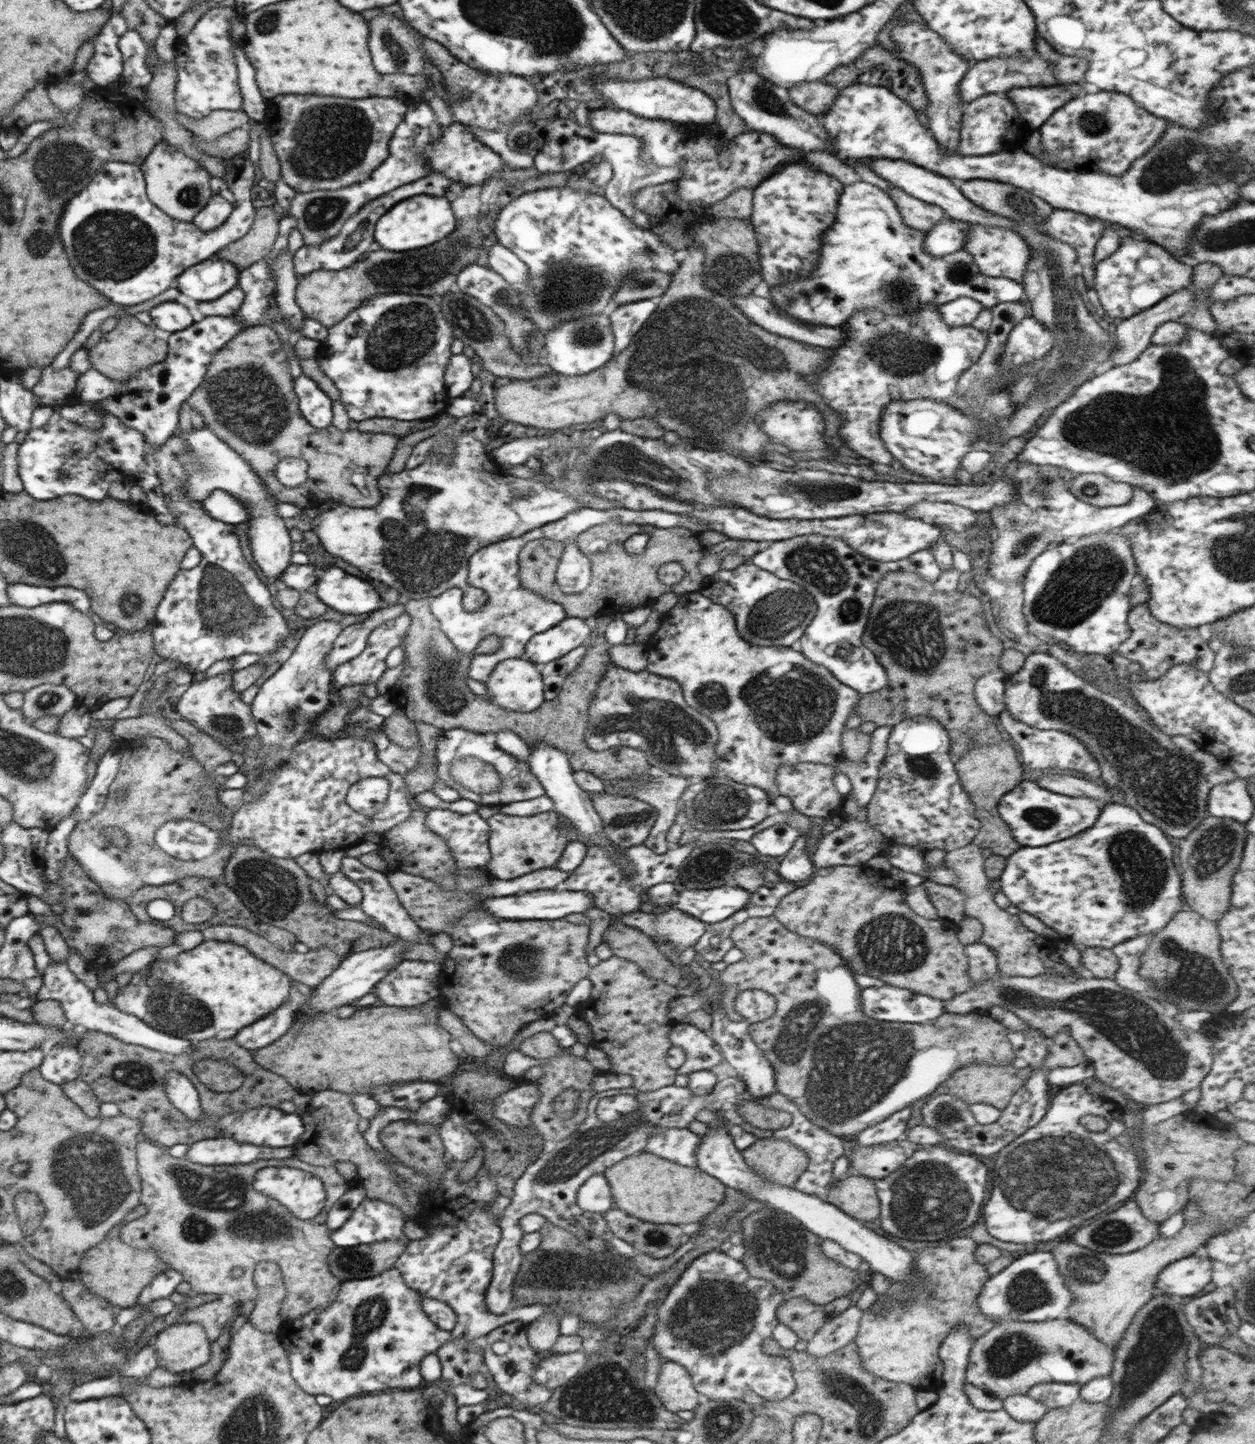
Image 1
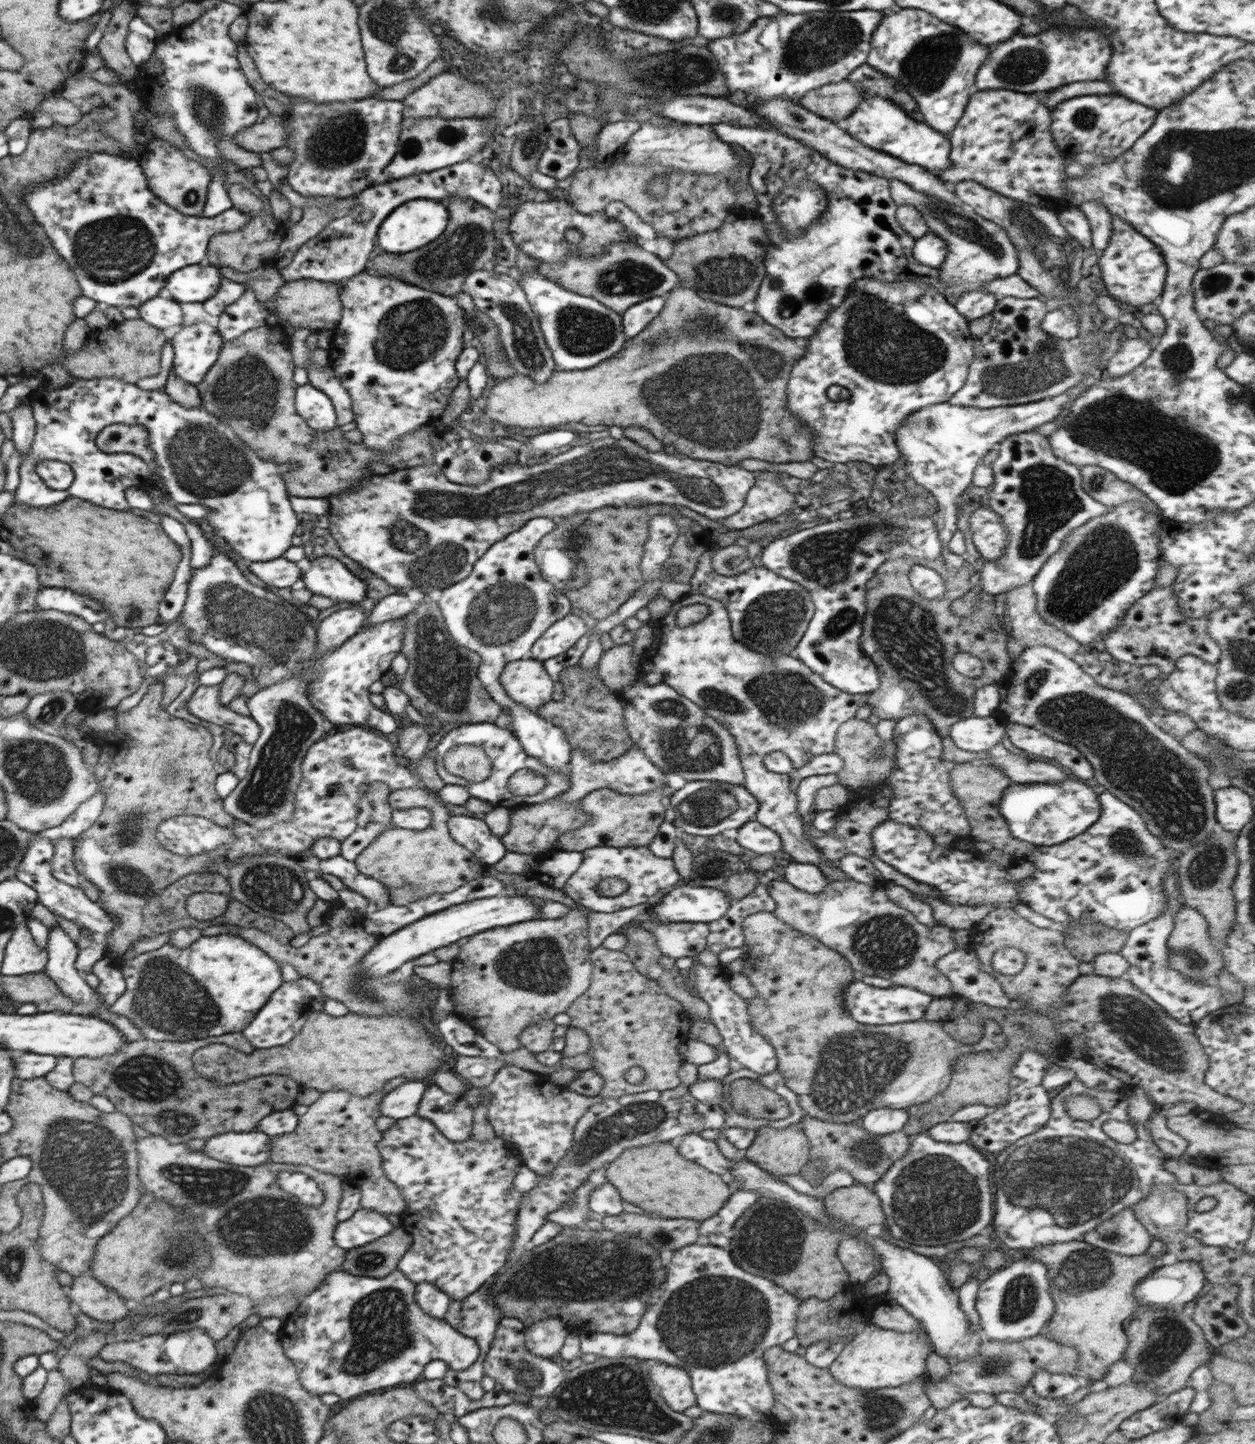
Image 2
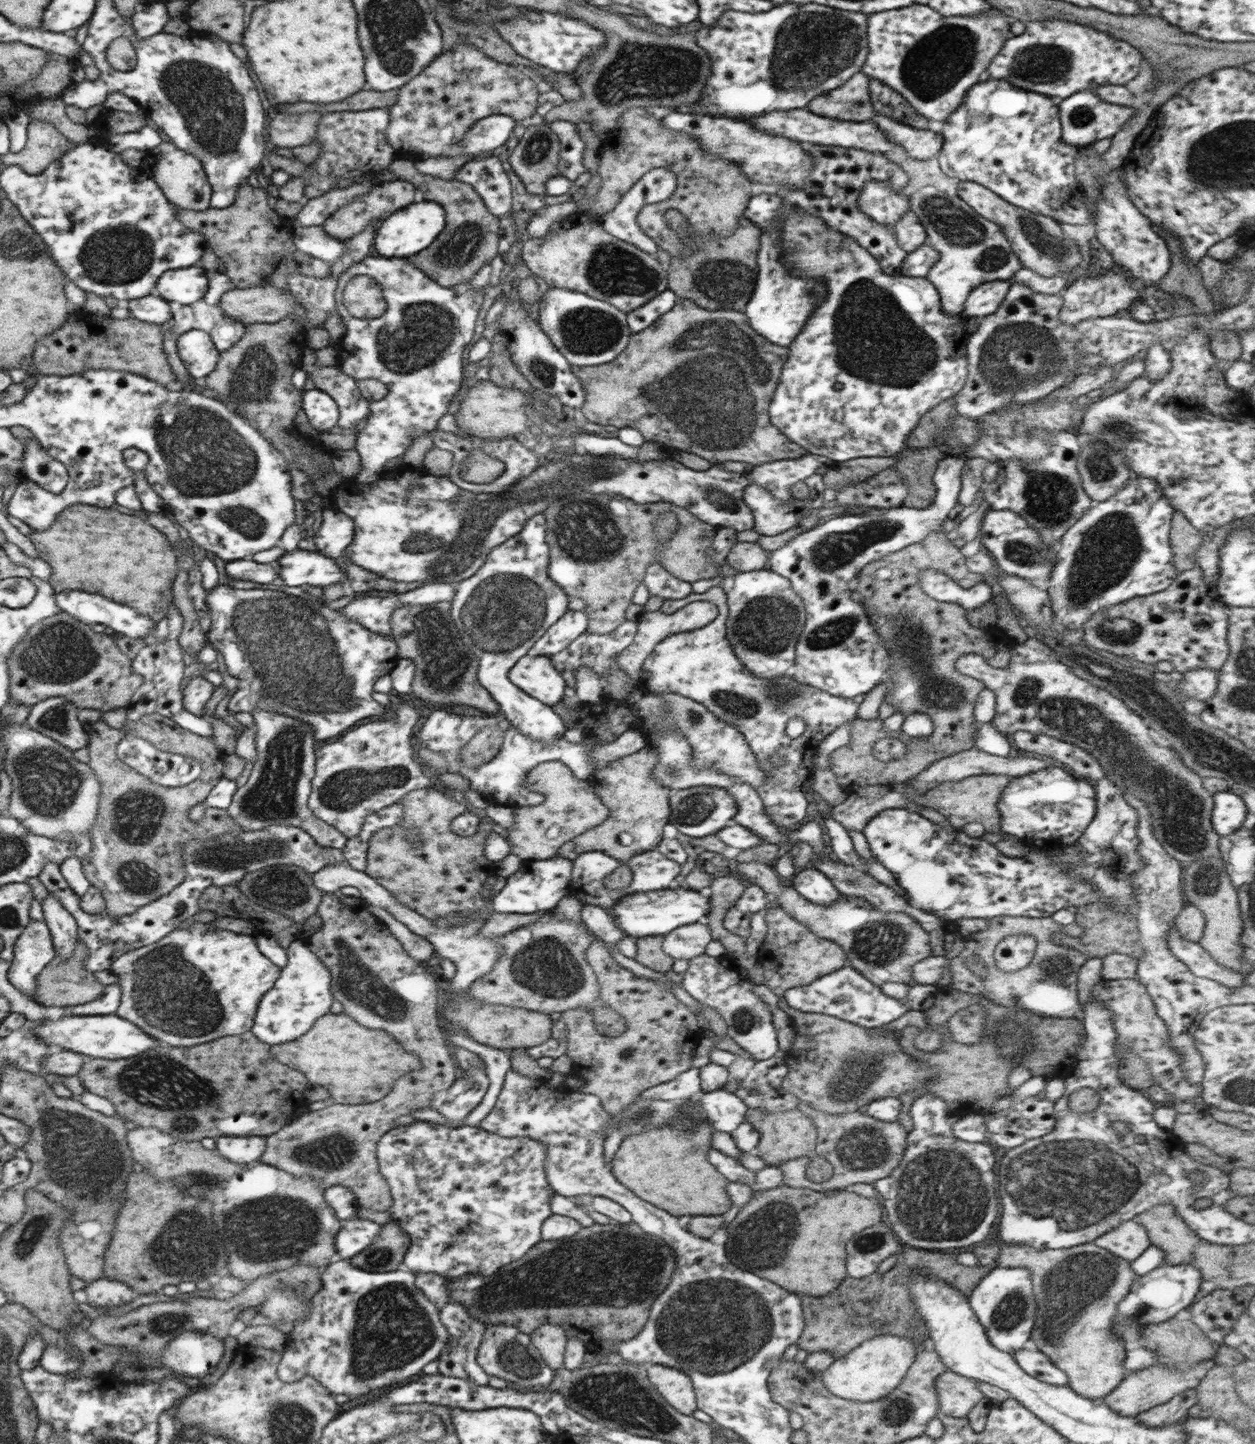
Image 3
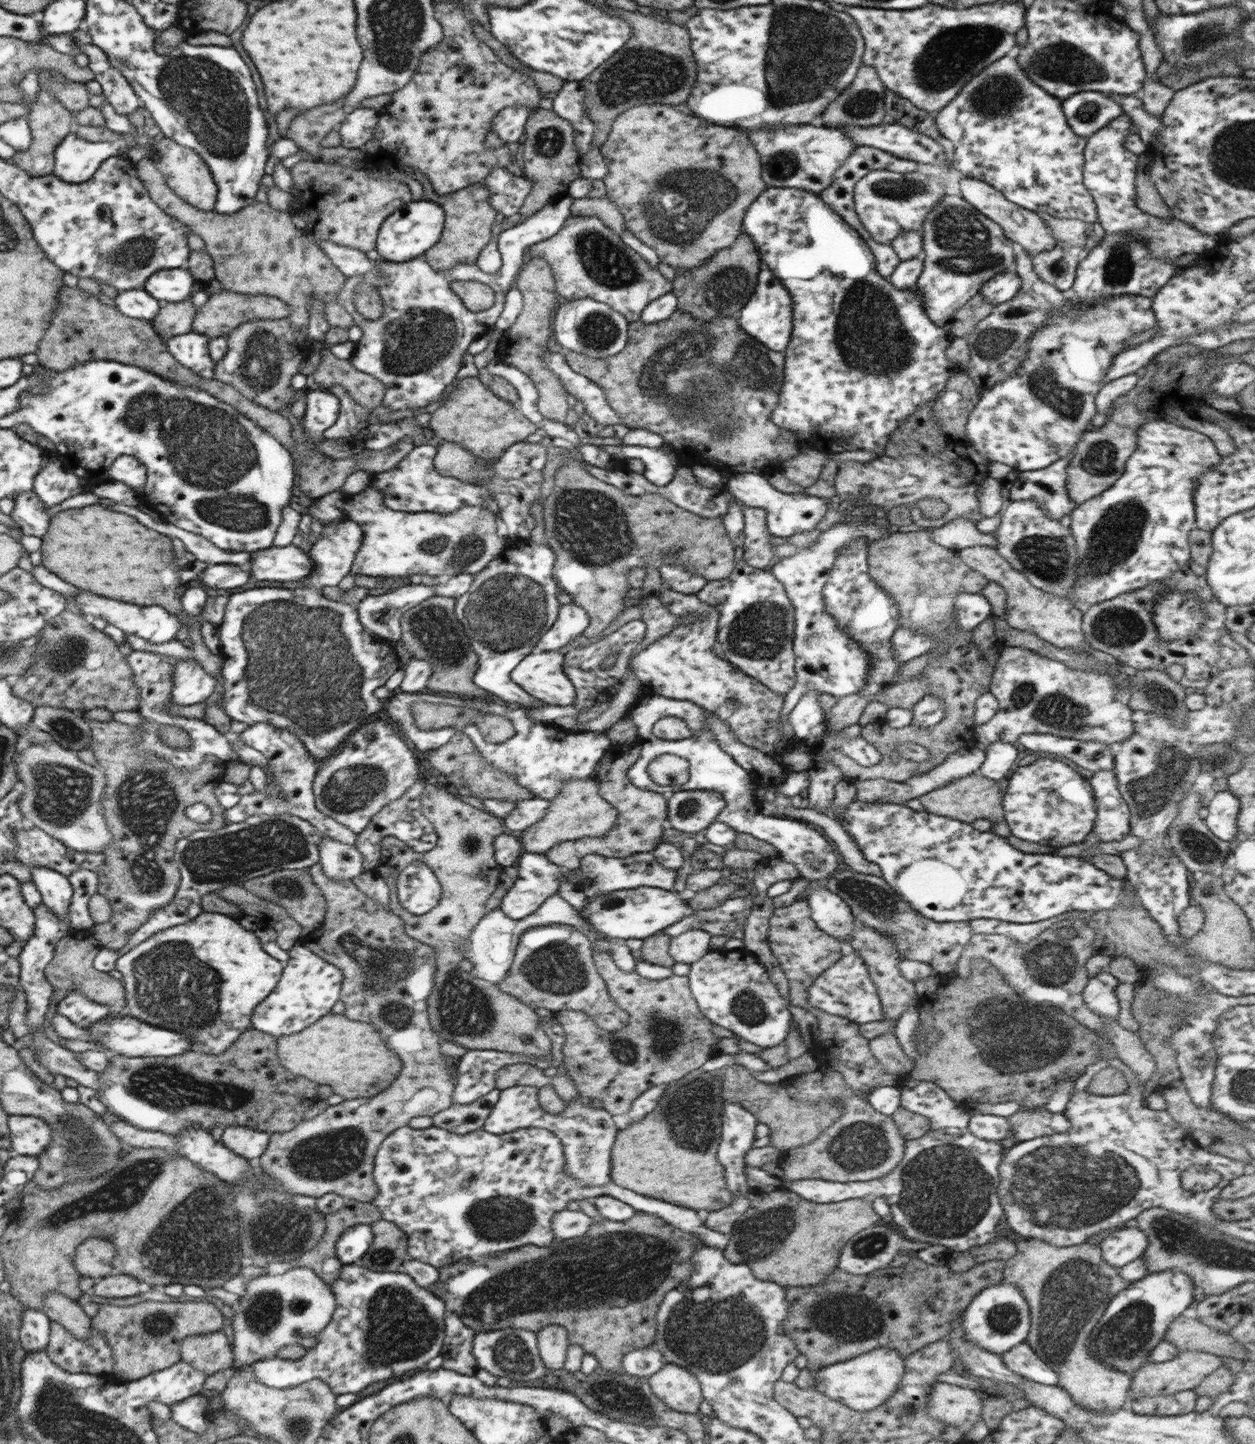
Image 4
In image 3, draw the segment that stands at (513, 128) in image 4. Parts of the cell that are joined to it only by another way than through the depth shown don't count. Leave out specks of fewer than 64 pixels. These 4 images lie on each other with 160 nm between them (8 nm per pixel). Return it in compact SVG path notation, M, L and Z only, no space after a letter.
M489 115L476 120L459 140L459 147L463 149L461 153L475 156L503 145L509 134L513 133L513 121L507 115Z

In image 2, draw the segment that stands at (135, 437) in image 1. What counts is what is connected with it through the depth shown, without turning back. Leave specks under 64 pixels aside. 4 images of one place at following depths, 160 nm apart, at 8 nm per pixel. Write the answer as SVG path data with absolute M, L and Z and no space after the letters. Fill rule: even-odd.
M71 377L67 385L53 391L38 390L31 396L31 414L35 424L30 449L18 466L19 485L14 490L13 505L18 507L50 507L67 498L81 498L91 504L127 510L127 502L123 500L124 490L130 487L147 490L153 488L153 482L161 482L165 494L173 503L202 504L210 508L205 518L213 528L215 536L223 538L231 545L241 558L250 562L267 562L283 556L283 552L291 546L297 518L289 503L290 497L285 487L282 474L284 463L275 464L268 458L259 458L254 450L245 446L219 419L209 415L202 408L183 409L183 406L171 401L164 388L158 390L140 390L135 384L119 381L114 377L100 377L89 380ZM113 424L125 426L141 426L148 435L148 447L154 452L154 463L158 468L149 468L134 454L126 452L107 454L95 446L95 437L102 429ZM35 460L60 460L67 463L73 473L73 481L66 490L51 490L36 480Z

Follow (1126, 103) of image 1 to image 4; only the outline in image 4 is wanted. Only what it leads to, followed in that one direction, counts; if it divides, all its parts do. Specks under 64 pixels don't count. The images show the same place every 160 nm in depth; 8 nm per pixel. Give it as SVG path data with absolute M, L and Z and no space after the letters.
M1081 91L1061 100L1067 126L1077 136L1088 137L1122 114L1121 107L1104 93Z

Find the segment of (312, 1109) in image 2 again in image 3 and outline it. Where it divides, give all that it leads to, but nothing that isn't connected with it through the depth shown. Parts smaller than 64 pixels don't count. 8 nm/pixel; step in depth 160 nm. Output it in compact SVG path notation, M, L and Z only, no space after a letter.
M322 893L316 913L321 918L321 927L308 938L305 945L317 958L319 958L319 963L321 963L321 965L323 965L323 967L329 971L329 975L331 975L331 984L329 985L331 996L334 998L334 1000L341 1003L343 1009L342 1012L353 1018L355 1022L359 1022L361 1026L365 1026L365 1028L379 1028L379 1030L389 1032L389 1034L391 1034L395 1040L399 1040L399 1042L401 1042L401 1046L403 1046L405 1050L415 1053L420 1058L421 1066L418 1068L418 1070L413 1070L412 1073L409 1073L407 1078L396 1078L394 1083L391 1085L389 1092L387 1092L387 1094L385 1094L385 1096L379 1100L365 1104L351 1105L331 1102L330 1105L325 1106L325 1108L321 1108L321 1110L315 1110L315 1112L308 1110L302 1111L296 1119L286 1123L285 1126L277 1129L277 1132L274 1132L266 1137L265 1148L263 1149L261 1156L258 1158L258 1161L269 1166L277 1167L279 1170L284 1170L286 1173L292 1174L294 1177L302 1177L305 1175L316 1178L320 1182L320 1187L323 1190L333 1185L347 1187L354 1194L358 1207L362 1207L367 1210L375 1210L377 1212L386 1212L389 1206L391 1206L392 1198L385 1179L379 1174L378 1171L378 1162L376 1159L377 1141L381 1138L382 1134L385 1134L385 1131L393 1128L393 1126L397 1126L397 1124L393 1125L392 1122L400 1116L409 1115L412 1112L415 1112L415 1110L421 1110L421 1108L429 1109L430 1098L433 1096L433 1094L443 1090L446 1091L451 1084L453 1084L453 1081L457 1079L457 1075L459 1074L459 1067L453 1065L453 1058L449 1056L449 1050L447 1050L447 1046L445 1045L447 1042L447 1034L442 1028L439 1019L438 1008L440 1001L441 979L431 972L431 963L421 963L417 962L417 960L413 960L402 949L401 943L391 934L391 931L386 927L386 925L370 914L369 907L367 907L365 901L361 901L359 897L347 897L339 893Z

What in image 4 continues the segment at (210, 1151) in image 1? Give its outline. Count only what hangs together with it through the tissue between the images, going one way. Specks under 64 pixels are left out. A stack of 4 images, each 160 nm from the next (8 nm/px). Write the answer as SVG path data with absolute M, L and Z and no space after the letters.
M227 1126L222 1129L220 1143L233 1154L243 1158L257 1158L267 1146L269 1132L261 1132L249 1126Z

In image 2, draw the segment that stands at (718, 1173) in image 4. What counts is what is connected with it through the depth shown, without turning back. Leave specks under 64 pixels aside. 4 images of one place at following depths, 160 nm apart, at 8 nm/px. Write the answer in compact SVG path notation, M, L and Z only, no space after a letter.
M671 1141L628 1148L605 1167L604 1176L616 1188L622 1202L655 1216L659 1214L661 1218L702 1221L713 1216L732 1191L718 1174L711 1174L696 1162L679 1156Z

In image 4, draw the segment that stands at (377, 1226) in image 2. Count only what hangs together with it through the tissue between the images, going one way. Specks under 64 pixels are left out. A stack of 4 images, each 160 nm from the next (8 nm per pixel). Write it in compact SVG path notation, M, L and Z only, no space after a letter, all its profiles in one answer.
M358 1224L345 1229L335 1241L335 1256L340 1265L358 1261L372 1243L369 1225Z

